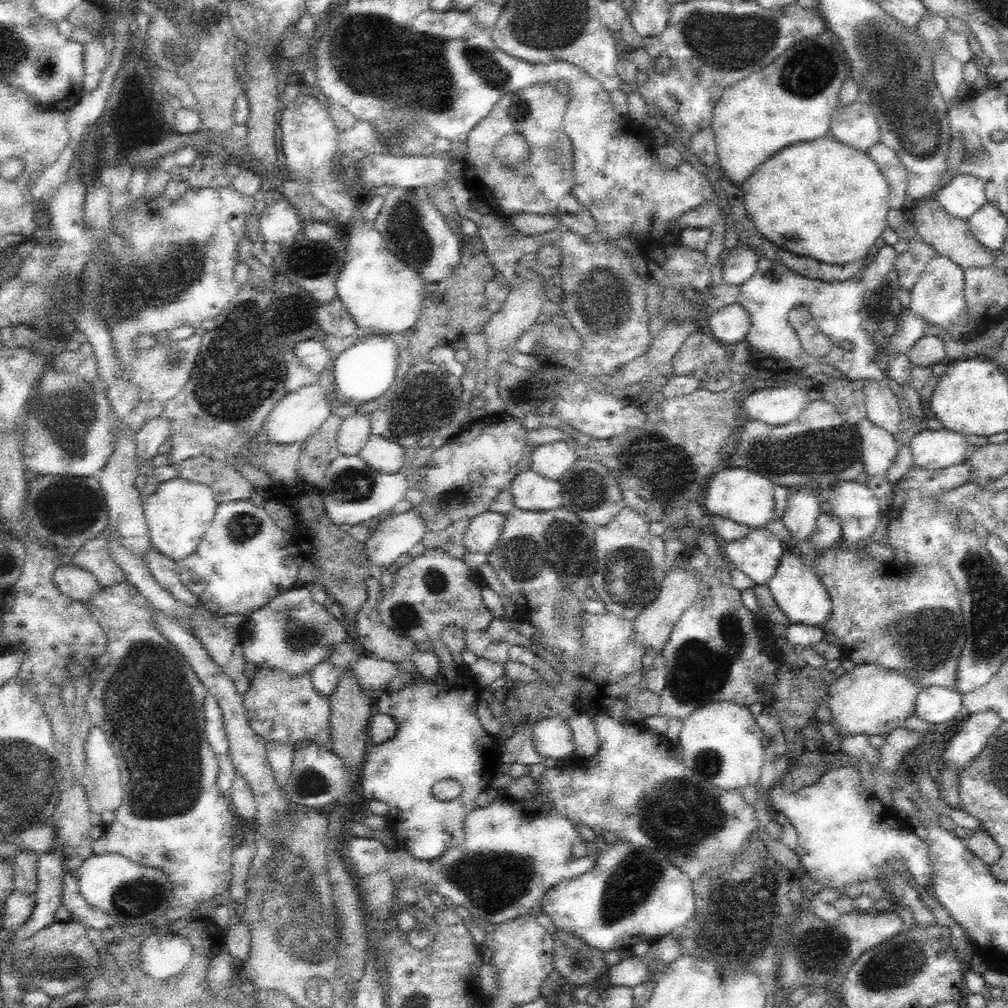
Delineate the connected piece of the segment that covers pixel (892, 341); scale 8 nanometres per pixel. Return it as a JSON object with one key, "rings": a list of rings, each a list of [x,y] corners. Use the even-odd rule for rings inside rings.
{"rings":[[[910,310],[904,311],[903,314],[897,321],[895,332],[885,341],[890,353],[907,353],[912,345],[924,336],[924,328],[928,326]]]}

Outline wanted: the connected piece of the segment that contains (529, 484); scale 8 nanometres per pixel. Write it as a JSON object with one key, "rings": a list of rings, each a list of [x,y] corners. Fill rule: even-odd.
{"rings":[[[523,470],[511,481],[511,491],[516,507],[522,510],[547,511],[562,504],[562,485],[534,470]]]}

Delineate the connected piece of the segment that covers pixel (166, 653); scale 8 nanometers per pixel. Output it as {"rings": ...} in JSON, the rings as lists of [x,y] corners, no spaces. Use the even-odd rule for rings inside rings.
{"rings":[[[126,580],[102,587],[87,605],[108,637],[106,654],[110,660],[101,667],[99,677],[90,683],[85,697],[86,713],[92,725],[106,732],[118,756],[124,793],[114,821],[104,826],[104,834],[94,840],[92,851],[96,855],[120,854],[132,862],[163,870],[173,882],[166,918],[176,922],[192,917],[202,902],[228,890],[231,881],[233,840],[237,831],[232,825],[234,814],[230,813],[230,800],[218,787],[219,761],[205,736],[202,708],[208,689],[180,651],[160,635],[148,601],[132,583]]]}

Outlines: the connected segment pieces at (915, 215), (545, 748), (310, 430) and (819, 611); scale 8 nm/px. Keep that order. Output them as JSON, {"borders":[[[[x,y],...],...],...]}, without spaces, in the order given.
{"borders":[[[[934,195],[922,198],[908,209],[918,238],[928,244],[937,255],[948,257],[964,272],[970,268],[995,265],[995,257],[972,235],[968,222],[950,215],[944,207],[940,206]]],[[[546,718],[533,724],[533,744],[546,758],[575,757],[573,733],[563,718]]],[[[319,383],[299,388],[294,392],[287,392],[274,404],[270,414],[264,422],[264,432],[269,441],[278,444],[303,443],[312,436],[318,428],[332,415],[332,398],[328,388],[322,388]]],[[[786,551],[784,553],[778,568],[776,568],[767,585],[777,607],[784,612],[791,623],[820,626],[832,614],[833,604],[828,591],[820,582],[820,577],[800,559],[796,552]]]]}

